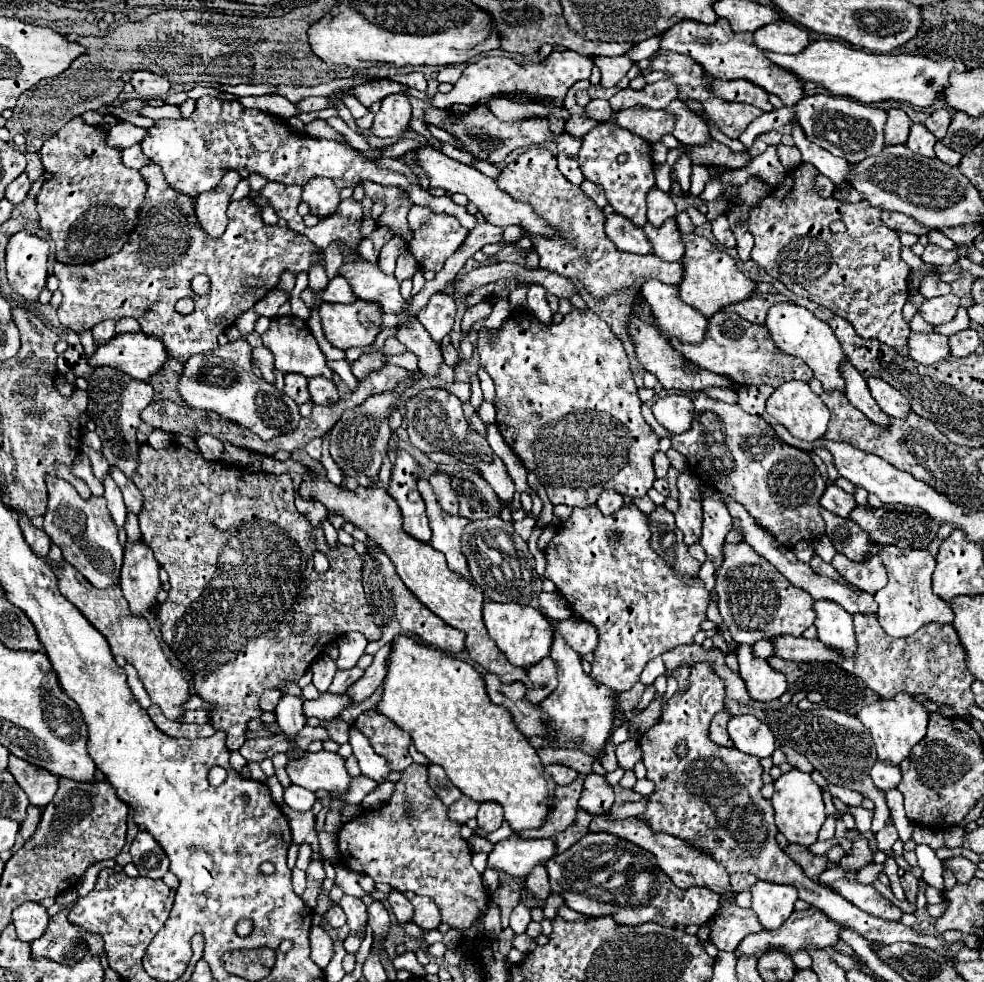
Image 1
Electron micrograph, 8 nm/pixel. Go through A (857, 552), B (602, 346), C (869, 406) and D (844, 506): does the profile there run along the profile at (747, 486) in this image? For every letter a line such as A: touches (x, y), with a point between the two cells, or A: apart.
A: touches (822, 520)
B: touches (647, 422)
C: apart
D: touches (822, 495)

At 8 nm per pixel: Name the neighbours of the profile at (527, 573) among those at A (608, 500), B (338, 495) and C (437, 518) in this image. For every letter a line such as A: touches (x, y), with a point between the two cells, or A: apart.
A: apart
B: touches (480, 590)
C: touches (464, 554)

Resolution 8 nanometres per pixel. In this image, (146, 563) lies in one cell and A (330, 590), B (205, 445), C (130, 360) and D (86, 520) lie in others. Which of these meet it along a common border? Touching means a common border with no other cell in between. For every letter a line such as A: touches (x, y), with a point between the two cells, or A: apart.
A: touches (152, 552)
B: apart
C: apart
D: touches (122, 564)

